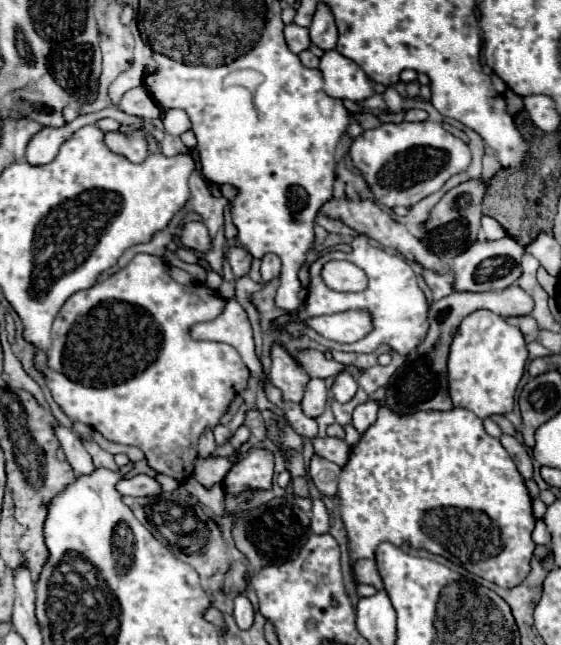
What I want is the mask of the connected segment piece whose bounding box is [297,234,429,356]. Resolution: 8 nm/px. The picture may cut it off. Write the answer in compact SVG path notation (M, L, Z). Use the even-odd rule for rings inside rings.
M357 234L351 242L351 252L327 252L323 256L319 256L311 266L309 266L309 288L307 288L307 298L305 298L305 308L297 314L299 320L307 320L313 316L323 316L323 314L335 314L335 312L345 312L345 310L365 310L371 316L373 322L373 330L353 342L353 344L339 344L333 340L327 340L323 336L319 336L313 328L305 328L305 334L323 344L329 350L341 350L341 352L375 352L381 344L391 346L393 352L407 356L427 334L427 298L423 294L423 290L419 288L417 282L417 274L413 272L413 268L409 266L409 262L399 256L399 254L389 254L383 248L375 248L369 244L369 236L367 234ZM329 260L349 260L355 266L359 266L361 270L365 270L367 278L369 278L369 286L359 292L359 294L351 294L351 292L335 292L329 290L325 286L325 282L321 280L321 268L325 262Z

